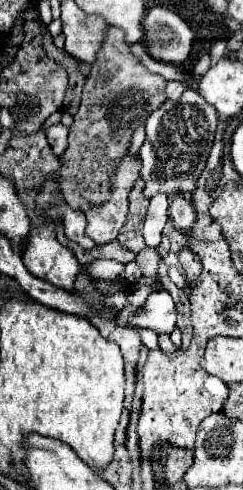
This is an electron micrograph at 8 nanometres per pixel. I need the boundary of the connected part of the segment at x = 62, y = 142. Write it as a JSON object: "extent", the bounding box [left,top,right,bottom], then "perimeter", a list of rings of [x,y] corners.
{"extent":[46,123,68,155],"perimeter":[[[62,123],[58,125],[52,125],[46,129],[46,137],[48,137],[48,143],[54,151],[54,155],[62,155],[66,151],[66,145],[68,145],[68,127],[64,127]]]}

